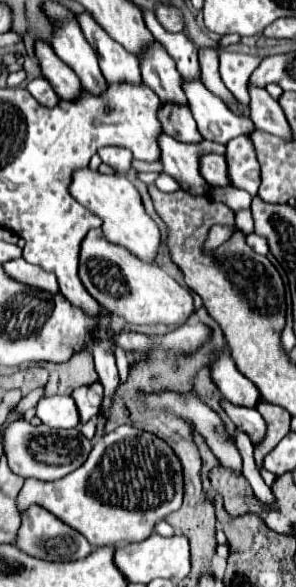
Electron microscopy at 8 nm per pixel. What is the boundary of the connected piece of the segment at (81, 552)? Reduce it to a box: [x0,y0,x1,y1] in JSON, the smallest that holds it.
[18,507,92,561]

